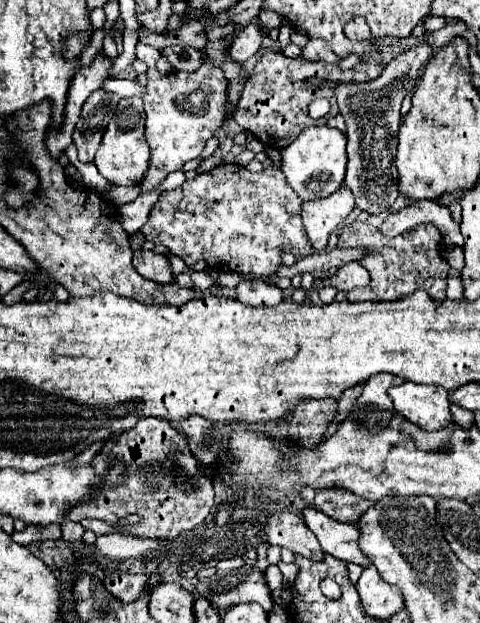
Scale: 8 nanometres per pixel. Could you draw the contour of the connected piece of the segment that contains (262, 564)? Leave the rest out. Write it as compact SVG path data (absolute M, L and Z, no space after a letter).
M262 542L257 547L257 561L255 563L255 567L261 572L264 572L269 566L269 562L267 561L267 549L270 544L267 542Z

